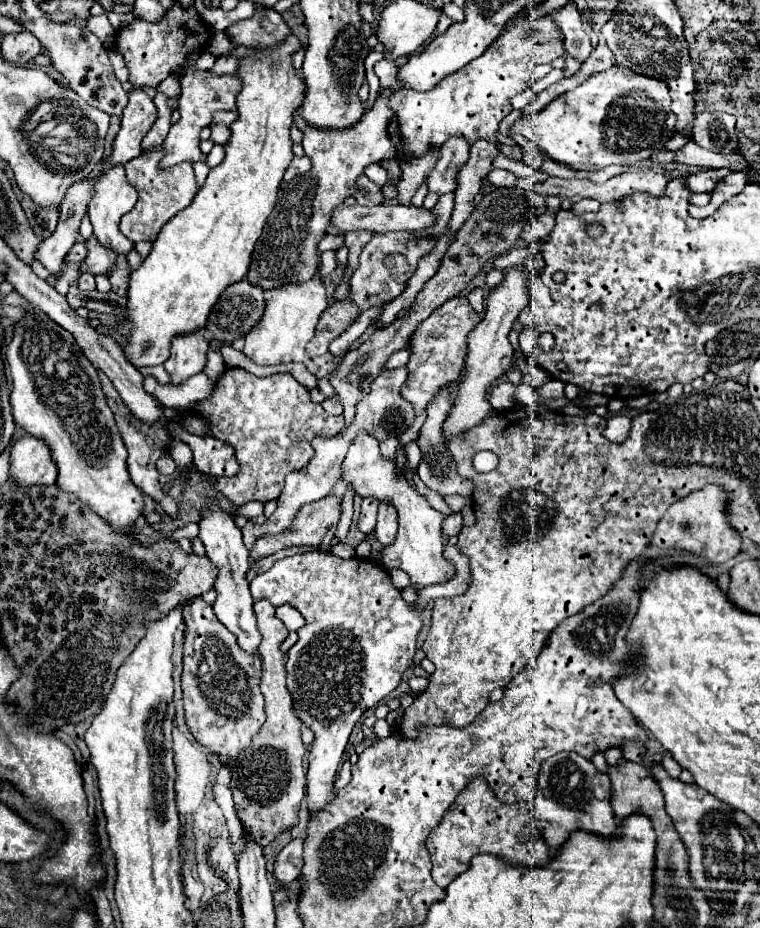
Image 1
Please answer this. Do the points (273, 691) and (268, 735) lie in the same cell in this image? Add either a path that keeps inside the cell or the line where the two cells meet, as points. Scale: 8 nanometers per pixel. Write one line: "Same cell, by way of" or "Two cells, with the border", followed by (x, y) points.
Same cell, by way of (268, 726)

